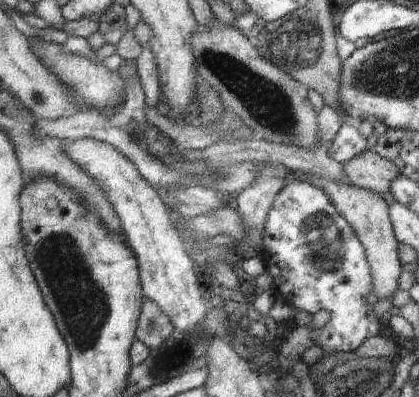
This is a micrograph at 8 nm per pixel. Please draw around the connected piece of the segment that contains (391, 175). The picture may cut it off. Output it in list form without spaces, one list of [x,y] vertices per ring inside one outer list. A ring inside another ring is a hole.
[[[365,151],[363,155],[357,155],[343,163],[343,173],[349,175],[349,183],[353,187],[377,193],[379,197],[383,193],[389,193],[391,181],[401,177],[399,169],[389,159],[371,151]]]

